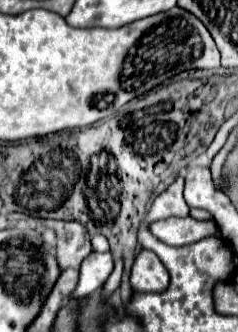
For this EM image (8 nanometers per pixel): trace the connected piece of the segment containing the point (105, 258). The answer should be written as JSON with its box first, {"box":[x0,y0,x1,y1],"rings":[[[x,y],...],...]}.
{"box":[71,253,113,299],"rings":[[[91,253],[85,257],[81,263],[81,273],[79,273],[79,283],[75,291],[71,293],[71,299],[83,299],[89,297],[93,291],[103,287],[107,277],[113,271],[113,257],[111,253]]]}

